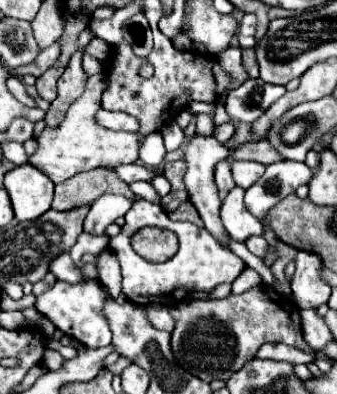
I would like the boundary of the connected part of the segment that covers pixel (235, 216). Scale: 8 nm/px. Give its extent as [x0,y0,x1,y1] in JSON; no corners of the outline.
[221,187,263,243]

